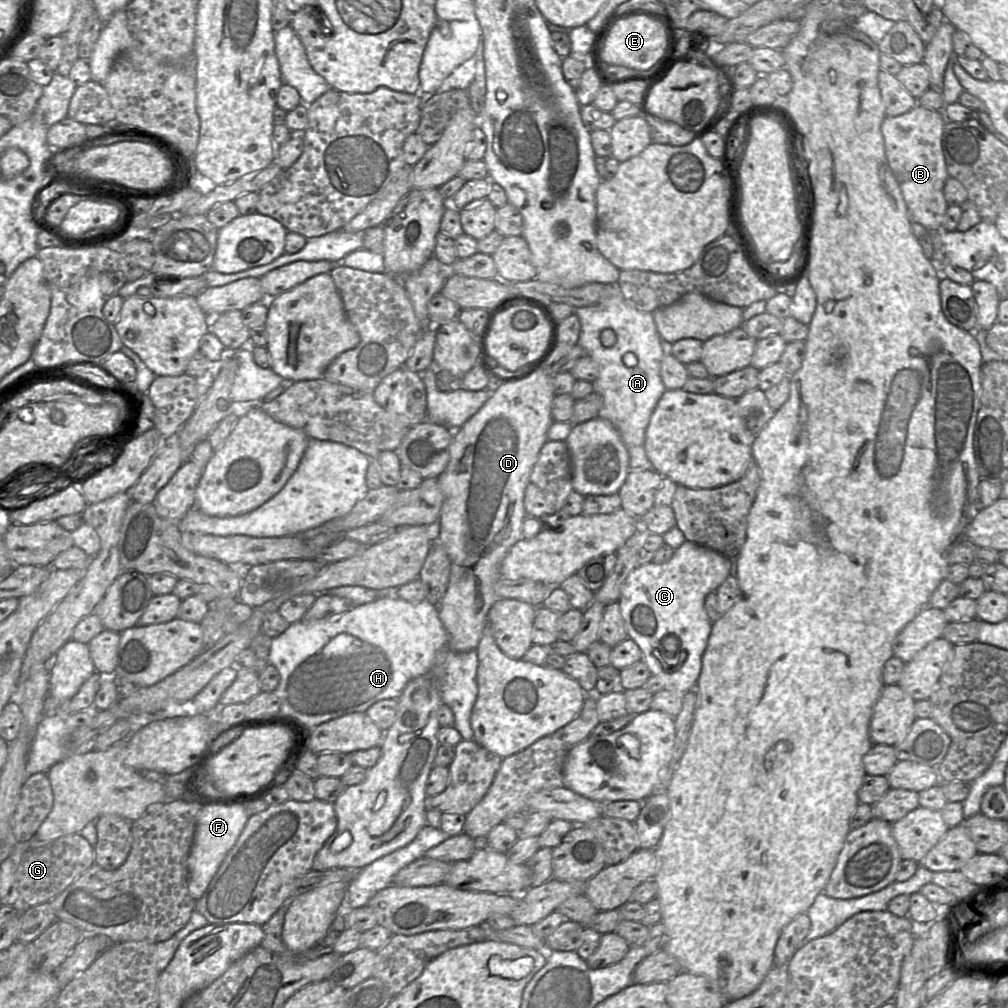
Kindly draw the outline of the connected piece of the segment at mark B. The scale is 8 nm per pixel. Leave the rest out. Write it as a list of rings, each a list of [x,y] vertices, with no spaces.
[[[917,104],[904,114],[886,116],[881,124],[888,164],[901,188],[911,222],[917,222],[929,231],[943,229],[948,208],[944,185],[949,173],[942,149],[946,121],[943,111]]]

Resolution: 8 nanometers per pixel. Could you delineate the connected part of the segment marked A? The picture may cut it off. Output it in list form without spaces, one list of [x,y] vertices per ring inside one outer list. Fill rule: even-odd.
[[[619,289],[619,294],[593,306],[576,308],[575,313],[581,324],[577,344],[598,364],[598,377],[592,382],[594,392],[600,394],[603,399],[598,417],[608,420],[618,430],[629,453],[631,470],[654,470],[645,451],[645,432],[653,410],[666,391],[666,387],[661,378],[661,362],[665,354],[652,312],[640,311],[627,304]],[[605,329],[613,330],[617,336],[617,341],[612,347],[605,347],[601,343],[600,335]]]

